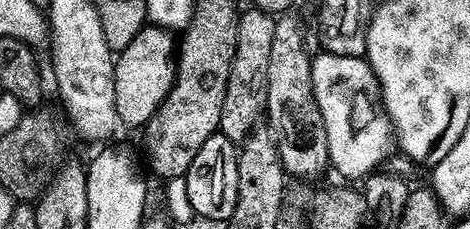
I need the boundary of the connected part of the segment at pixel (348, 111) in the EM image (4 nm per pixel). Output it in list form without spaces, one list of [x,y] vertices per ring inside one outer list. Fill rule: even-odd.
[[[322,51],[311,58],[310,64],[312,93],[316,97],[316,105],[320,105],[320,117],[324,117],[324,129],[328,133],[330,167],[338,170],[346,181],[365,180],[367,175],[385,164],[382,162],[396,147],[394,127],[380,101],[378,79],[365,58]]]

